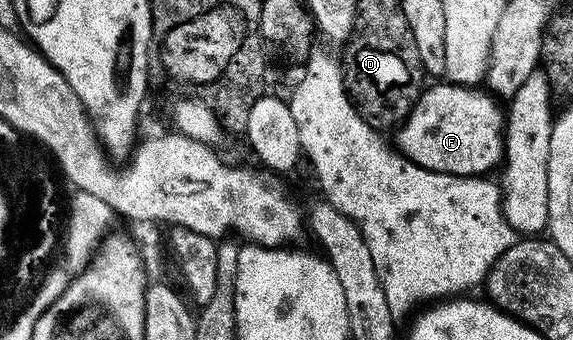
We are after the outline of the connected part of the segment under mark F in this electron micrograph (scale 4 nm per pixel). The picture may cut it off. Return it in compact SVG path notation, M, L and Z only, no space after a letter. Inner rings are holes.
M447 80L441 83L441 86L429 85L421 93L419 100L416 101L416 107L408 113L407 120L400 123L395 131L395 134L397 133L395 145L404 157L414 164L439 174L453 174L463 178L491 175L493 173L491 170L495 166L497 169L504 161L506 114L501 103L487 89L458 86Z

